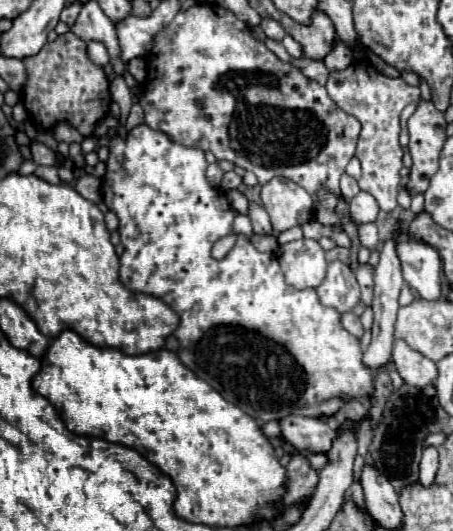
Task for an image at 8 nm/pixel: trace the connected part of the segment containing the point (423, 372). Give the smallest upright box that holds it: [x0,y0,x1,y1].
[393,339,437,387]

